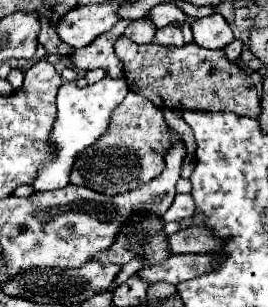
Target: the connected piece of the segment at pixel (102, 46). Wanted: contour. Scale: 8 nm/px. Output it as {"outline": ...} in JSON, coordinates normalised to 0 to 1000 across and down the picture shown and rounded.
{"outline":[[[451,59],[444,78],[429,78],[407,104],[377,111],[362,130],[347,130],[347,143],[332,143],[302,163],[280,163],[265,176],[265,195],[272,195],[280,221],[302,221],[302,228],[384,221],[384,228],[399,228],[399,241],[414,254],[451,254],[459,248],[459,208],[429,182],[422,143],[481,78],[489,78],[489,65]]]}

